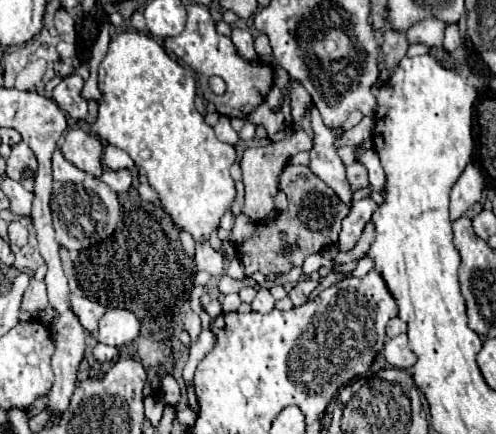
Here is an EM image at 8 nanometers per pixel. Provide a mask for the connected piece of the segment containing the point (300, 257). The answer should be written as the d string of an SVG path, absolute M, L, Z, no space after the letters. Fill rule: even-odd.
M287 163L281 173L281 191L287 195L289 207L279 213L275 221L257 223L253 235L237 247L245 277L251 277L253 273L289 273L295 265L303 265L309 255L337 245L341 221L347 217L349 207L339 201L329 185L323 185L309 167Z

